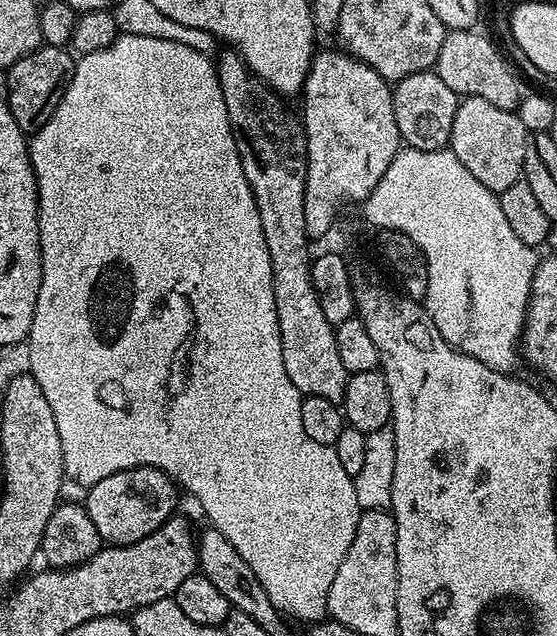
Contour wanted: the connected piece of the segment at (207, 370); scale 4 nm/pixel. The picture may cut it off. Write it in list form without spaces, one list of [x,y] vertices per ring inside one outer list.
[[[118,34],[107,49],[76,60],[73,75],[53,115],[32,132],[29,156],[37,178],[41,284],[27,340],[28,370],[39,381],[39,389],[43,389],[43,397],[47,397],[51,413],[55,413],[66,476],[85,475],[86,484],[92,485],[103,481],[103,477],[111,477],[111,473],[129,471],[132,467],[157,467],[182,492],[201,495],[208,526],[219,529],[235,545],[243,561],[255,569],[259,585],[267,589],[267,597],[271,597],[282,616],[290,620],[324,620],[331,581],[335,581],[335,573],[339,573],[339,565],[343,565],[343,557],[351,549],[362,509],[355,497],[353,476],[340,463],[335,449],[311,441],[303,429],[303,416],[299,413],[303,396],[291,385],[291,377],[287,377],[287,368],[283,366],[271,253],[267,251],[257,202],[243,173],[214,60],[204,51],[179,45],[179,41]]]

